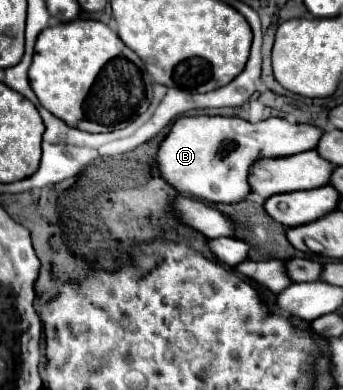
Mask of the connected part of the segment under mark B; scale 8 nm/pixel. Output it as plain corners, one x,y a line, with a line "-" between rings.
180,117
162,141
156,161
162,177
180,193
192,193
210,203
236,203
250,191
248,175
256,161
266,157
290,157
314,149
322,129
310,123
292,125
286,119
266,119
250,123
238,117

